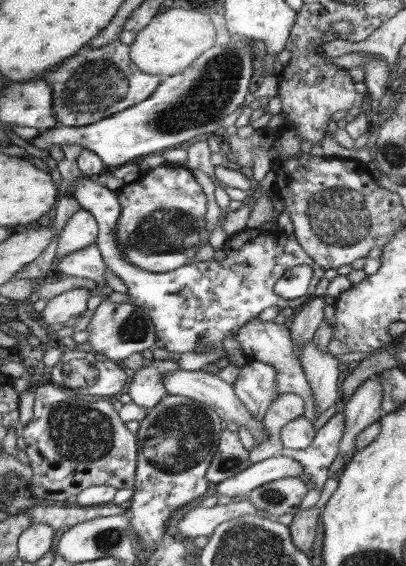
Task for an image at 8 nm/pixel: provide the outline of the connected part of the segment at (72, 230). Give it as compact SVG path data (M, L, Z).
M80 209L63 227L58 236L56 258L72 253L96 242L99 235L99 223L90 211Z

